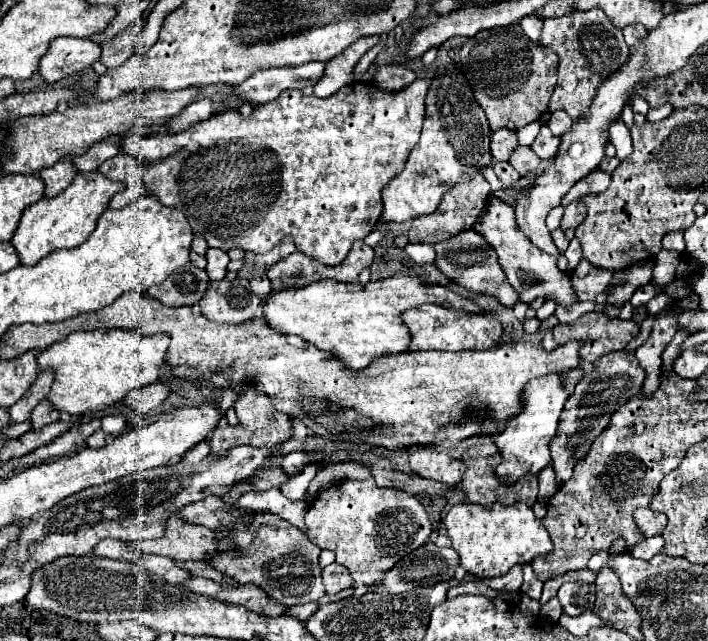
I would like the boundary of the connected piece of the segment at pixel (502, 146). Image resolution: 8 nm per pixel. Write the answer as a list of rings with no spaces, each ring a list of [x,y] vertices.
[[[502,128],[496,132],[490,132],[490,154],[492,154],[494,162],[508,160],[516,146],[518,146],[518,138],[516,138],[514,130]]]

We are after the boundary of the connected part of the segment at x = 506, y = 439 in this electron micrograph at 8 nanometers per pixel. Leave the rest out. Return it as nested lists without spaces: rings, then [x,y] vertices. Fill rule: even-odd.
[[[556,374],[542,376],[542,378],[536,378],[530,384],[526,384],[526,402],[522,406],[524,410],[508,422],[508,426],[502,430],[502,434],[498,434],[494,438],[494,444],[502,456],[502,462],[496,466],[494,474],[502,484],[512,486],[524,474],[538,474],[542,468],[546,468],[550,464],[548,444],[556,434],[558,416],[566,404],[566,398],[568,398],[568,394],[562,386],[562,378],[558,378]]]

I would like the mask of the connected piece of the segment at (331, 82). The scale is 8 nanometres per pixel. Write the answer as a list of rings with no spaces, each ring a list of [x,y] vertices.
[[[380,36],[360,38],[352,46],[348,46],[344,52],[340,52],[332,60],[328,60],[326,72],[313,86],[313,94],[319,98],[325,98],[336,93],[342,86],[354,82],[352,72],[354,72],[358,60],[378,42],[380,42]]]

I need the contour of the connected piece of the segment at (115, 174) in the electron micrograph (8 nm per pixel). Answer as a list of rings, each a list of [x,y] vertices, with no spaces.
[[[118,154],[114,158],[108,158],[106,162],[102,162],[102,166],[98,170],[106,178],[124,182],[124,186],[126,186],[122,192],[112,196],[110,208],[124,208],[130,202],[134,202],[146,194],[146,188],[142,182],[142,166],[136,158],[130,158],[128,154]]]

